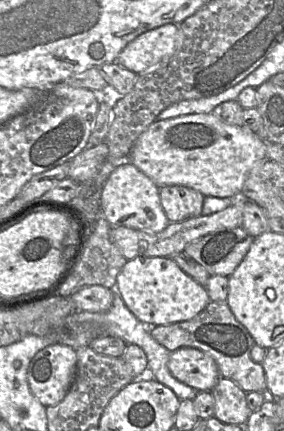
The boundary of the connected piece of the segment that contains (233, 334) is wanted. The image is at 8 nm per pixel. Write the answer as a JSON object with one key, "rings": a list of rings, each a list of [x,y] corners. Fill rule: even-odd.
{"rings":[[[211,301],[194,318],[169,325],[151,326],[150,335],[170,352],[182,347],[192,347],[208,354],[216,363],[220,377],[229,378],[246,393],[264,392],[267,389],[265,372],[261,363],[251,359],[253,337],[232,313],[226,301]]]}

